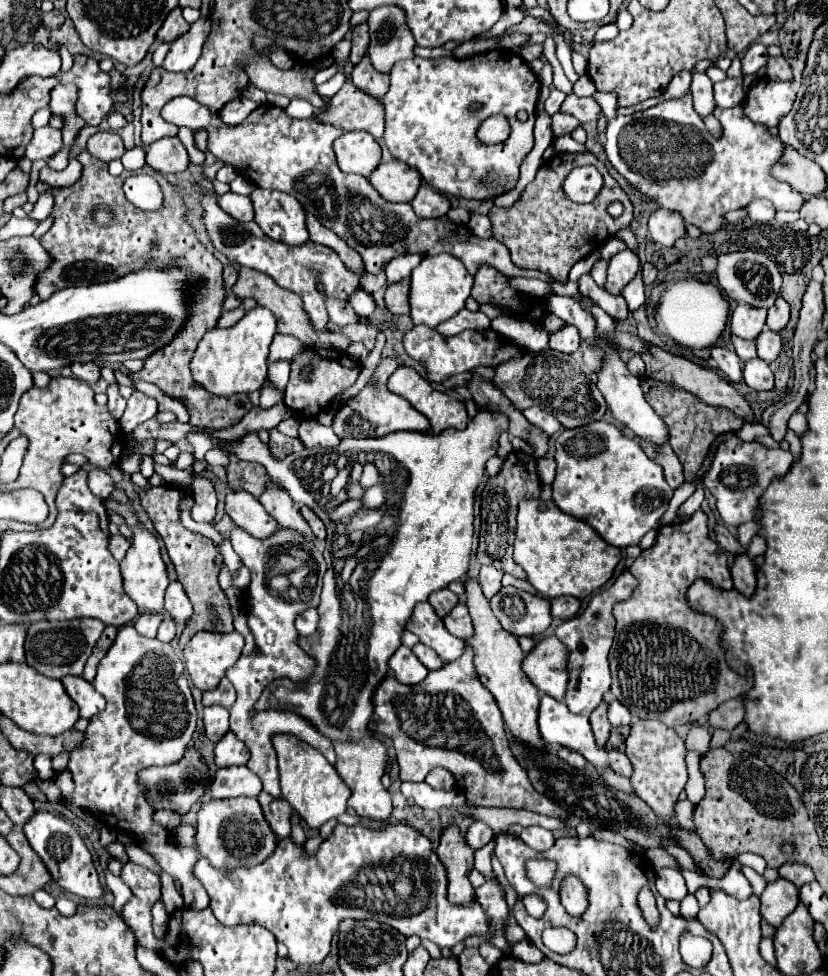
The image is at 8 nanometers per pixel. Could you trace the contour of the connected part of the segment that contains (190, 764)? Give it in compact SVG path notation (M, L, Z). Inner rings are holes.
M189 748L189 752L185 752L185 760L179 760L177 764L165 768L147 768L145 772L141 772L141 782L149 788L147 800L153 804L155 810L173 810L185 816L189 808L197 802L197 798L205 794L209 782L209 770L201 760L199 752Z

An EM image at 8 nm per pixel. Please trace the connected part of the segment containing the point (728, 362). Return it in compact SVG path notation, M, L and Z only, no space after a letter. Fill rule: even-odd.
M711 348L711 358L719 364L719 368L725 372L725 376L731 382L739 382L743 378L743 368L741 368L741 360L735 352L727 350L727 348Z

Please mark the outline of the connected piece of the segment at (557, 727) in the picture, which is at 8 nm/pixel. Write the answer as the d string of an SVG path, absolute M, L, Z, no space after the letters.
M543 694L543 696L541 696L541 704L539 704L537 724L539 724L539 734L541 734L541 738L543 738L547 744L567 746L567 748L571 748L571 750L583 754L583 756L587 758L587 762L591 762L597 770L603 770L605 766L611 766L617 774L621 774L621 776L631 776L631 764L629 764L629 758L625 756L625 752L613 750L613 752L607 754L605 748L597 748L595 738L593 738L593 732L591 732L589 718L587 718L587 716L581 716L581 714L569 712L569 708L567 708L563 702L557 702L557 700L553 700L551 696Z

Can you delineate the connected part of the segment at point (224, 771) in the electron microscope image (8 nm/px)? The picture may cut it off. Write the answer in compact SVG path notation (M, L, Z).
M229 766L217 770L211 782L211 798L259 796L261 780L247 766Z

